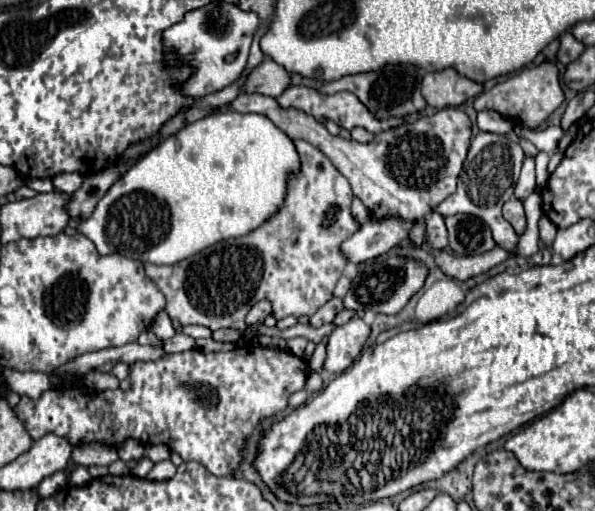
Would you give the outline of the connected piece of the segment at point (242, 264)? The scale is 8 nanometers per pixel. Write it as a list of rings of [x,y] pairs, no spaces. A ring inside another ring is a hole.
[[[296,140],[294,144],[300,154],[302,170],[296,176],[290,176],[284,208],[264,226],[246,236],[204,248],[172,266],[144,264],[148,278],[152,278],[164,294],[164,310],[172,320],[178,320],[182,326],[208,326],[210,330],[244,330],[244,316],[262,298],[272,304],[276,320],[302,314],[312,316],[332,298],[334,286],[346,266],[340,244],[360,228],[350,214],[354,194],[350,182],[316,146],[304,140]],[[332,204],[340,206],[340,210],[336,222],[330,228],[324,228],[322,218]]]

